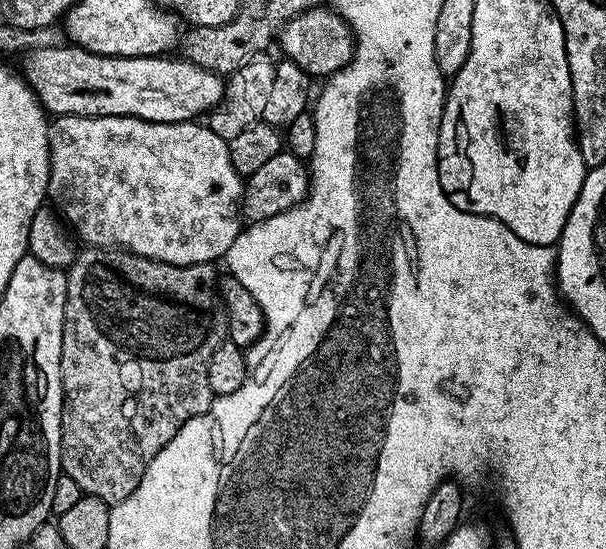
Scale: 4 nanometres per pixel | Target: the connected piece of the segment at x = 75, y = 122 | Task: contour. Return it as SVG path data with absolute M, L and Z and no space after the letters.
M57 116L51 121L48 130L50 146L50 174L48 175L47 199L51 201L57 213L66 221L68 228L88 246L97 248L125 248L139 256L151 260L161 260L174 266L190 266L191 264L212 264L216 259L227 257L230 242L238 238L242 231L242 197L245 181L234 170L230 162L228 141L218 138L214 130L203 123L189 122L180 124L163 124L156 121L144 121L138 117L80 117Z

